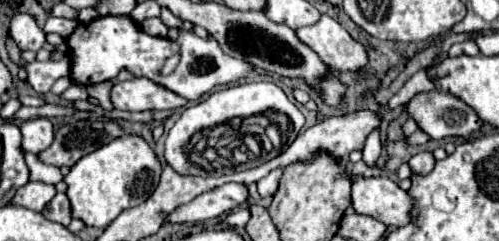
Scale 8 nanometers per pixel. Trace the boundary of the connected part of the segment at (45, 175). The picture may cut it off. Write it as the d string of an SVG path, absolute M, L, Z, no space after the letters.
M23 151L23 157L25 157L25 163L27 163L29 171L31 171L31 179L33 179L33 181L43 181L43 183L57 185L57 183L63 179L63 175L61 175L61 171L59 171L57 167L45 165L45 163L39 161L33 153Z

